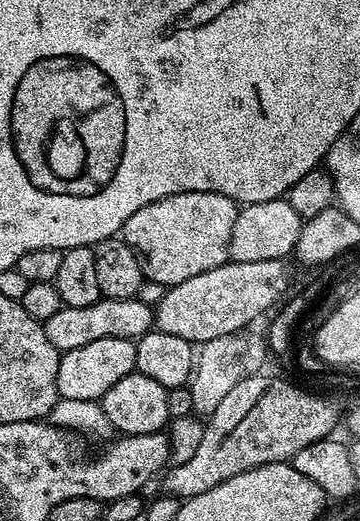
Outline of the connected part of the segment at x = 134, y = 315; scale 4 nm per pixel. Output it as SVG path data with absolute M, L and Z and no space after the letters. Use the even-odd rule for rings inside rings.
M134 297L131 299L96 299L91 305L83 305L82 307L66 307L61 306L58 311L51 313L49 319L44 320L43 326L47 333L47 341L51 341L51 345L55 345L55 349L59 353L70 351L71 349L83 349L83 345L91 345L91 341L99 341L103 337L119 337L120 339L138 340L141 336L147 334L155 323L154 308L148 307Z

